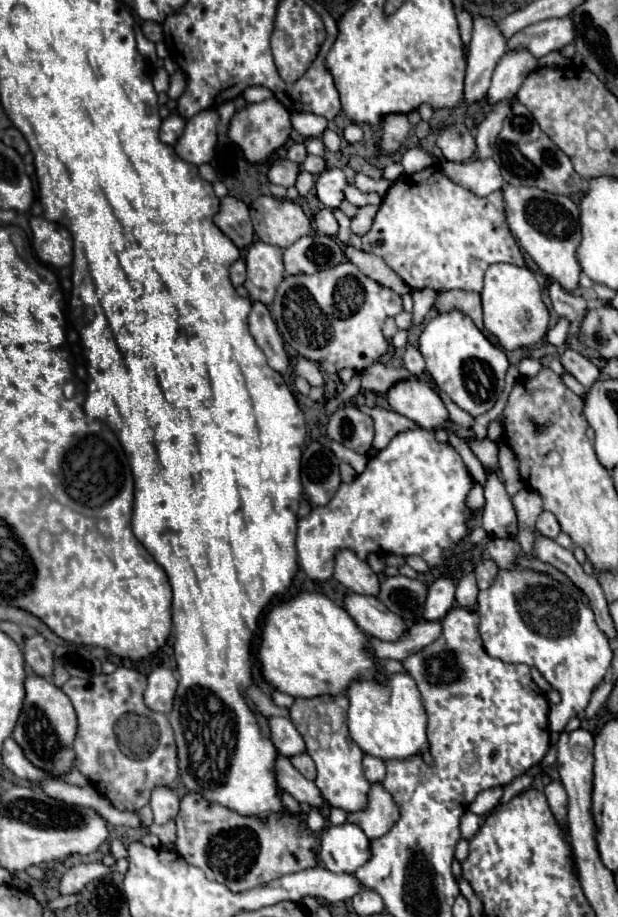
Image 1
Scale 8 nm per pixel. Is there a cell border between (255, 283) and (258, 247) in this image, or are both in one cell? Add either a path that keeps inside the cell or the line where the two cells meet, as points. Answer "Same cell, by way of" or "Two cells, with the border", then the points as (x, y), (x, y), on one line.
Same cell, by way of (252, 265)

